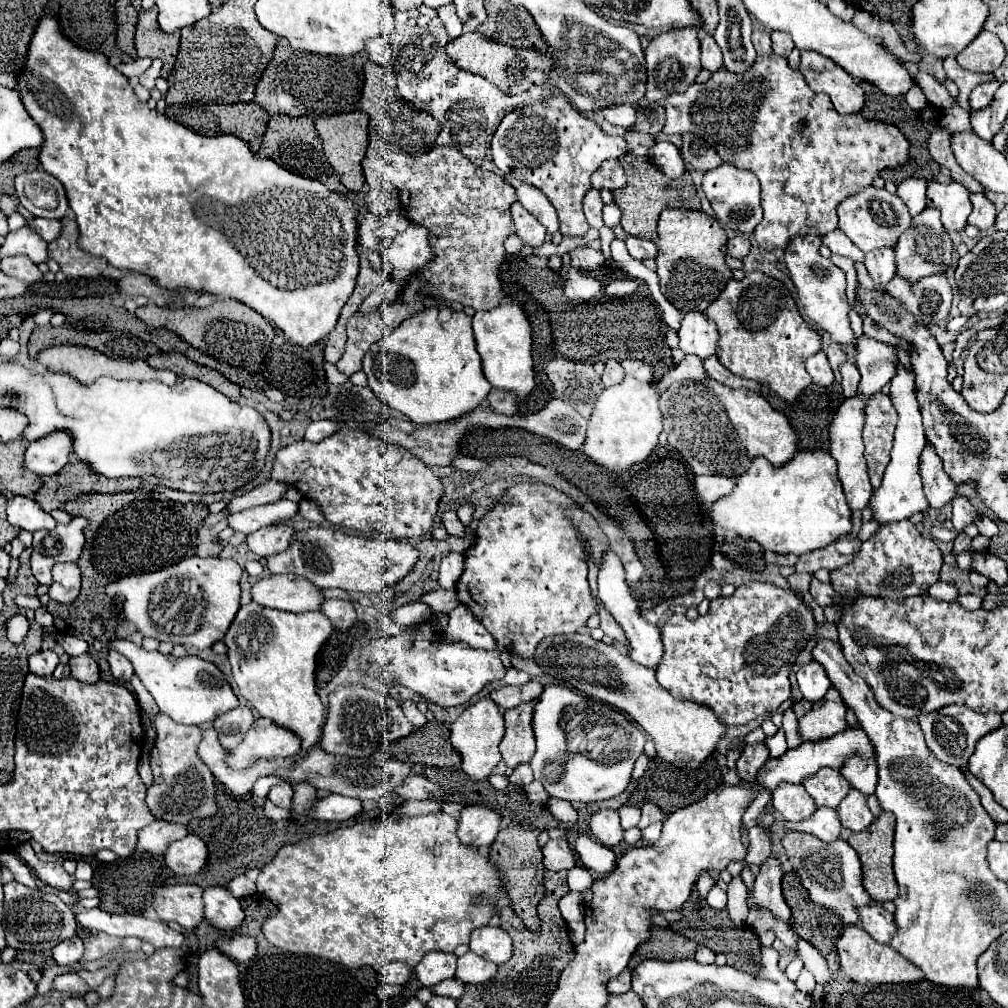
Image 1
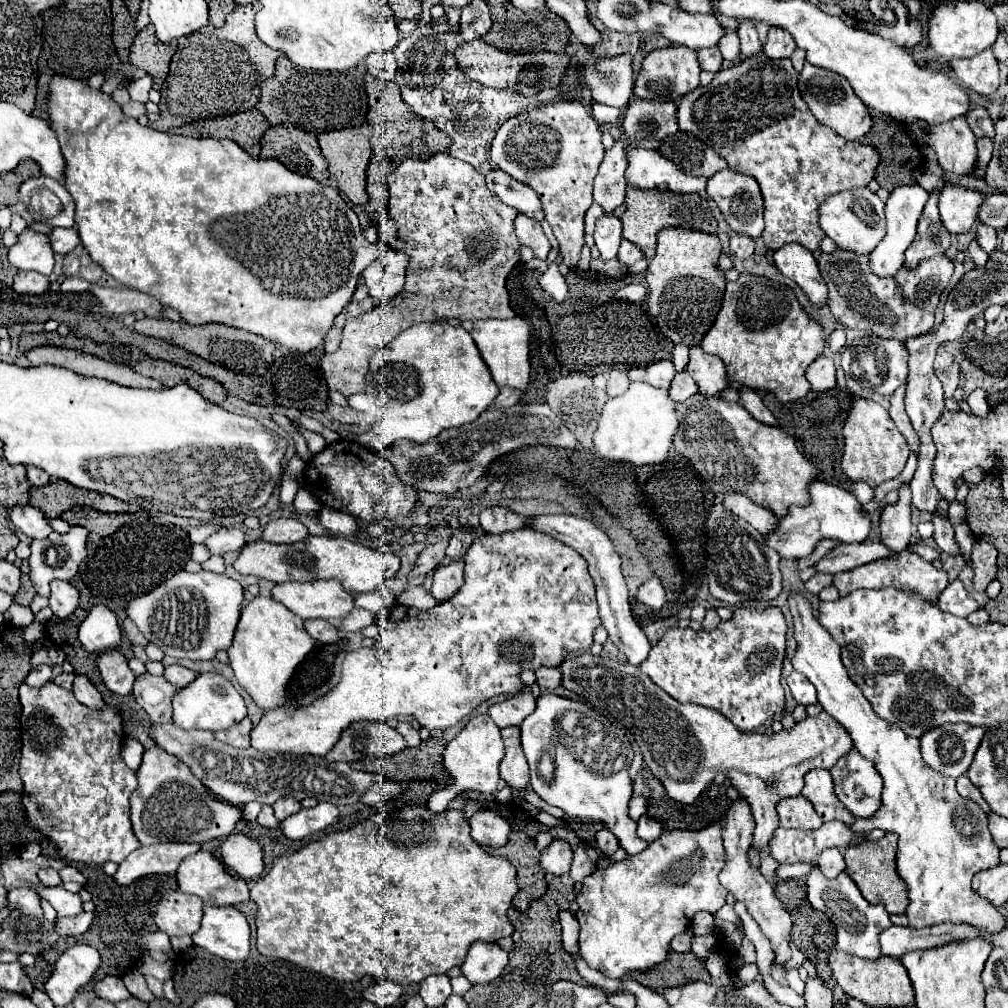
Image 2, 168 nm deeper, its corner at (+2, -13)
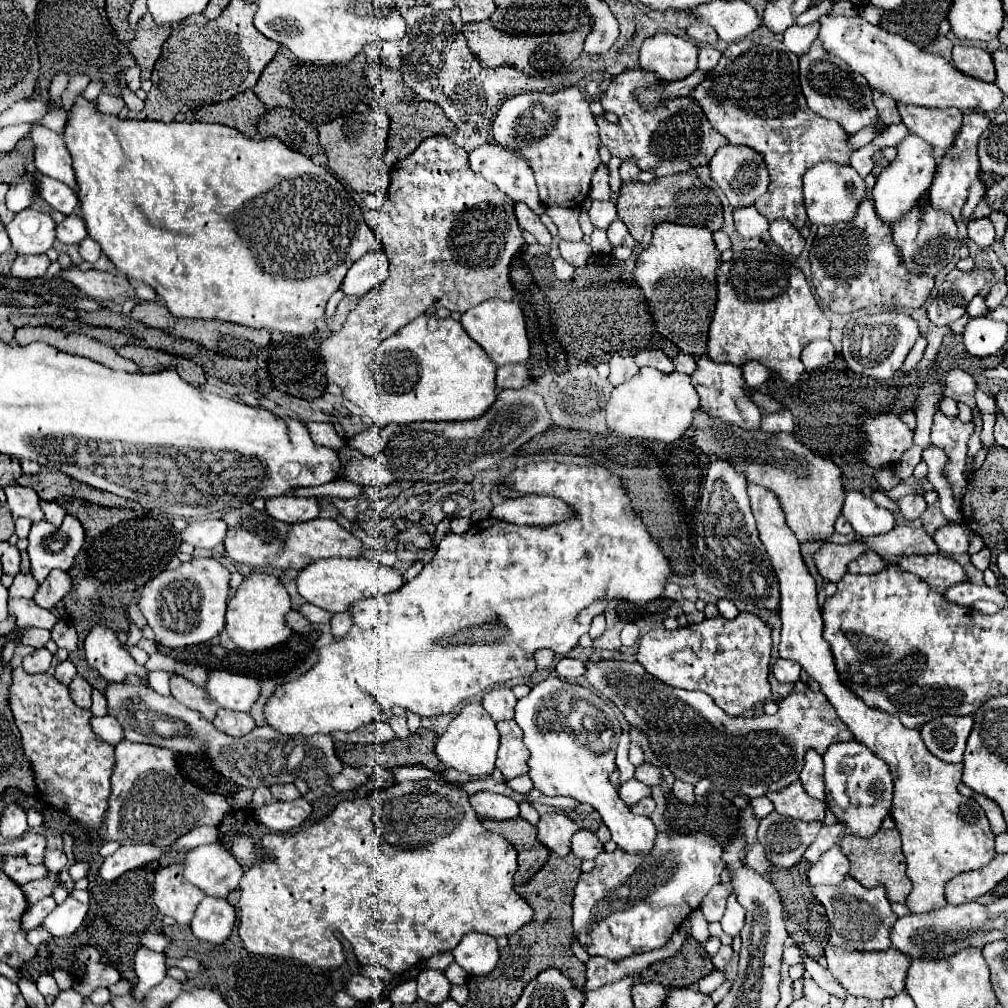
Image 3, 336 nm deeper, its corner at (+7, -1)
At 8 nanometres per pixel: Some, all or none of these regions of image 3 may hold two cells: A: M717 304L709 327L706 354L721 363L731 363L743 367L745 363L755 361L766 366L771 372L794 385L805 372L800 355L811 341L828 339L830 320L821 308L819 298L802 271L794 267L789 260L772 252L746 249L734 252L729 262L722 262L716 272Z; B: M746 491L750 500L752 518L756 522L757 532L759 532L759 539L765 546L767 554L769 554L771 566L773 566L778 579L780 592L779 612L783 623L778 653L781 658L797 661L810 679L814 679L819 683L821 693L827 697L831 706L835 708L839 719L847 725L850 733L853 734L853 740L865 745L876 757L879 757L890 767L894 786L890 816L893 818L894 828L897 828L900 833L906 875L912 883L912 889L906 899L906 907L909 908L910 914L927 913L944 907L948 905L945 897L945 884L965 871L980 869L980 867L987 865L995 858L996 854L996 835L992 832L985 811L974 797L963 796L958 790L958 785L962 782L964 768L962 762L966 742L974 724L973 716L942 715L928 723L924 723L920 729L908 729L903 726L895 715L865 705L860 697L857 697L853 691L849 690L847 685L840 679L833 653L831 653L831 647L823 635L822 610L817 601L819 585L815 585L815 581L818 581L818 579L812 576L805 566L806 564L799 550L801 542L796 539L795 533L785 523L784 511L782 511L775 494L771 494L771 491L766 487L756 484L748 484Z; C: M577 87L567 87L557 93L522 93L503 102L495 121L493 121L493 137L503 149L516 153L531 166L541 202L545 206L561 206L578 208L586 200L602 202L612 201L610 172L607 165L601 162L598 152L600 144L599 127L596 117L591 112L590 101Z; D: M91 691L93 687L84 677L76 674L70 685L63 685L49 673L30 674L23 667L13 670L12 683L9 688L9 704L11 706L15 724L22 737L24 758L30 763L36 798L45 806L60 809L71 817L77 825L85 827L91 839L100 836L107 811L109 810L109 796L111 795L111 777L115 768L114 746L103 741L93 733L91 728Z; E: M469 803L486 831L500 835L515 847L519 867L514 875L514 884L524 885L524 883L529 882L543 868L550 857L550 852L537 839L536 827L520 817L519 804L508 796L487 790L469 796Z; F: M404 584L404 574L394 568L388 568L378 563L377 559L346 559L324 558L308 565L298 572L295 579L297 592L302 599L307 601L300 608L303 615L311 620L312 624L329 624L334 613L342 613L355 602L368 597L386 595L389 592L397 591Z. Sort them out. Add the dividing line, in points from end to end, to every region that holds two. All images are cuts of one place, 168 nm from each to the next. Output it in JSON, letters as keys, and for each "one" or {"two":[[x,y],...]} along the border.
{"A":"one","B":{"two":[[920,729],[919,733],[922,743],[933,754],[946,762],[961,763]]},"C":{"two":[[601,163],[592,172],[587,194],[589,198]]},"D":{"two":[[68,686],[70,698],[82,708],[89,709]]},"E":{"two":[[519,816],[504,820],[489,818],[481,820]]},"F":{"two":[[307,603],[315,604],[333,613]]}}

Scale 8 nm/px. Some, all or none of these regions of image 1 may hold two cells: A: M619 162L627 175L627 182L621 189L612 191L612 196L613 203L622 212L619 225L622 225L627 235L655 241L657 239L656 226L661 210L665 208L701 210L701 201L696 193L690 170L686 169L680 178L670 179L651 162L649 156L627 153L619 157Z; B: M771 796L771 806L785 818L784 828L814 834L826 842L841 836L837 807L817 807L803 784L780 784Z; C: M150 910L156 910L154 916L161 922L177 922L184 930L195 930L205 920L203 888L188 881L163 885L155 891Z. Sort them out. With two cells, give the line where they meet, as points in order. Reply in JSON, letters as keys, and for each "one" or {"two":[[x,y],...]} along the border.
{"A":"one","B":{"two":[[817,807],[809,816],[801,820],[796,822],[790,819],[785,820]]},"C":"one"}

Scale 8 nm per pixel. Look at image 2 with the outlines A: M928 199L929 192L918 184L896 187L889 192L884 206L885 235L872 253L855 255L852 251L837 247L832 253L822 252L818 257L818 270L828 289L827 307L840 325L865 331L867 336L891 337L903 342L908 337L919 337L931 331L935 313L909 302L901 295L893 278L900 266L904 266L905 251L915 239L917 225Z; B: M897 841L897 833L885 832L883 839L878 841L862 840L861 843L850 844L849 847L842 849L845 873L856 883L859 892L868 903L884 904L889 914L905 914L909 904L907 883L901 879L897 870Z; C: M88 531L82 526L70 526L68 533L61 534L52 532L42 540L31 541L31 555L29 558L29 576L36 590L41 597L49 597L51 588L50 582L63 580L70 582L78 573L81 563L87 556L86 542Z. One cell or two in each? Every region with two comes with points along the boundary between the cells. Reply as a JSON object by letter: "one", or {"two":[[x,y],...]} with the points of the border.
{"A":{"two":[[869,254],[868,268],[879,277],[888,276],[892,278]]},"B":"one","C":"one"}

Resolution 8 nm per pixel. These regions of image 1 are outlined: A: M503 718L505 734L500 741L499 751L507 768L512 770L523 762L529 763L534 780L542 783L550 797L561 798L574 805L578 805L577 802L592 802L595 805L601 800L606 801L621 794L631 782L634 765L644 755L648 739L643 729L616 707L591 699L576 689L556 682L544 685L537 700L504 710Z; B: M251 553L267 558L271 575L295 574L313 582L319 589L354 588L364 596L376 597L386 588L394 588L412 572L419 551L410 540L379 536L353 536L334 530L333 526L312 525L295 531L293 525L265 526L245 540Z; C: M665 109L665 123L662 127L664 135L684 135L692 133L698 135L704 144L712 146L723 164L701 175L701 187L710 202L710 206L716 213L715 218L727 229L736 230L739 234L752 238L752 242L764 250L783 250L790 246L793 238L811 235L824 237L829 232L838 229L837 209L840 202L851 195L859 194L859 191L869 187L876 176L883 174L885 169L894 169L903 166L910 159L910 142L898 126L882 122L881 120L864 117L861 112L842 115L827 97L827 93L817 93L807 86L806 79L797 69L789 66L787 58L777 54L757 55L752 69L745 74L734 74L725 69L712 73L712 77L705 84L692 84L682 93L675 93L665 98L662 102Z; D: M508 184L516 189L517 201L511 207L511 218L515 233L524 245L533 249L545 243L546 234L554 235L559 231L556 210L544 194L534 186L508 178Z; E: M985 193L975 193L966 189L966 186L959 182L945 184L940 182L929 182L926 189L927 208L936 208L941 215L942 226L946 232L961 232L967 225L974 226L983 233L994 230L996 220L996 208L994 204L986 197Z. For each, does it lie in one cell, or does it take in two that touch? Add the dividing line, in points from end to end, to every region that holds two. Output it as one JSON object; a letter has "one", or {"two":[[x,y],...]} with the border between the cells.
{"A":{"two":[[537,700],[533,708],[531,720],[534,752],[529,763]]},"B":{"two":[[294,530],[289,544],[267,559]]},"C":{"two":[[723,163],[751,171],[758,181],[762,217],[751,236]]},"D":{"two":[[516,201],[533,215],[547,232]]},"E":{"two":[[969,193],[968,199],[972,209],[966,218],[968,224]]}}

